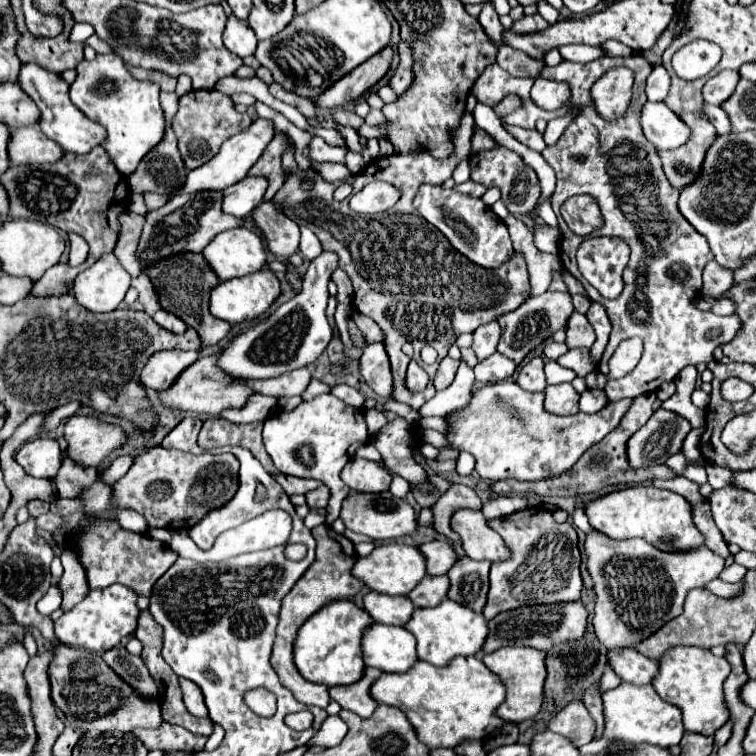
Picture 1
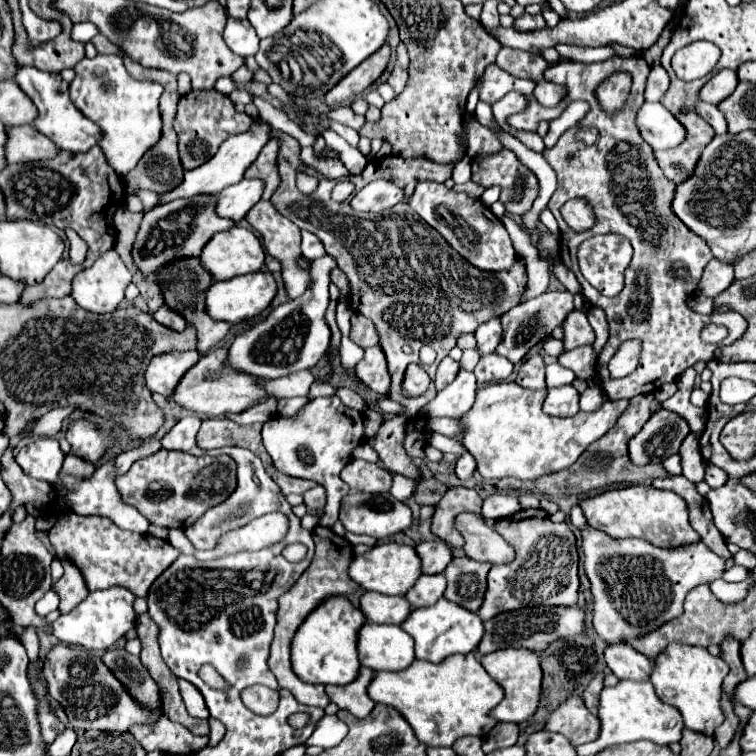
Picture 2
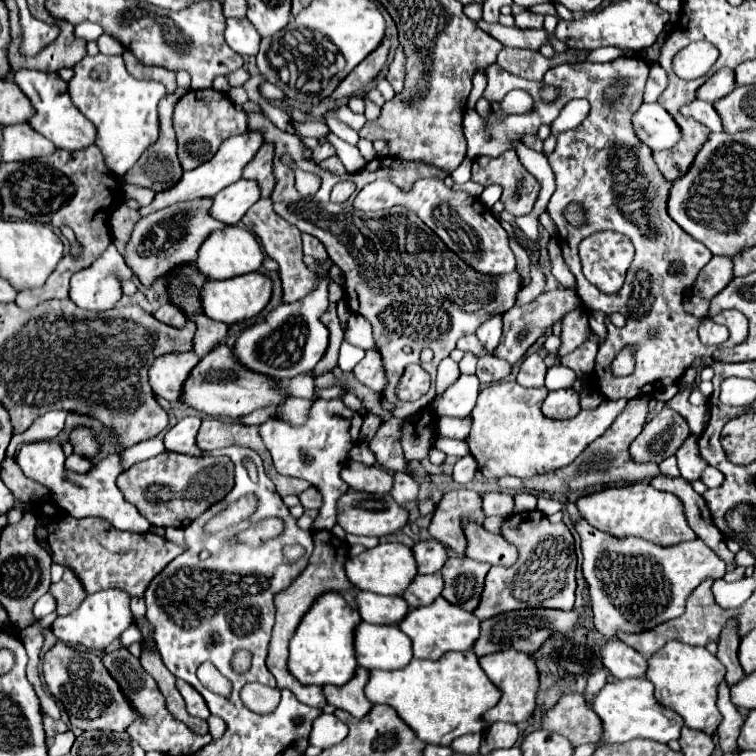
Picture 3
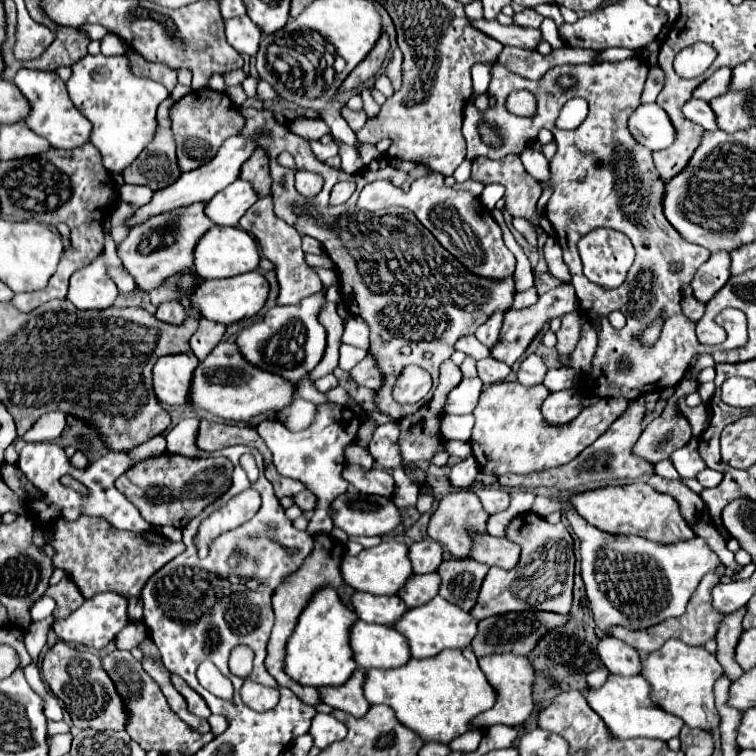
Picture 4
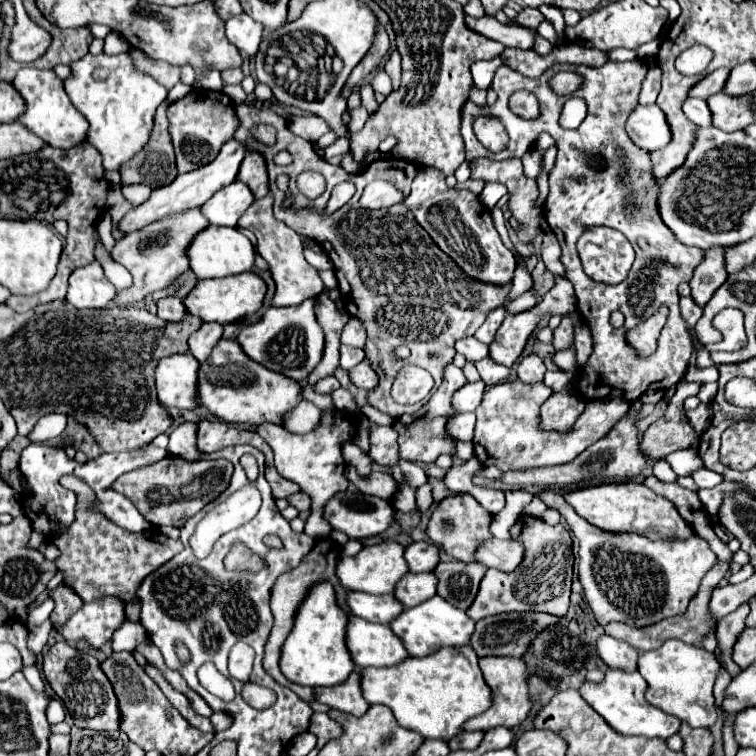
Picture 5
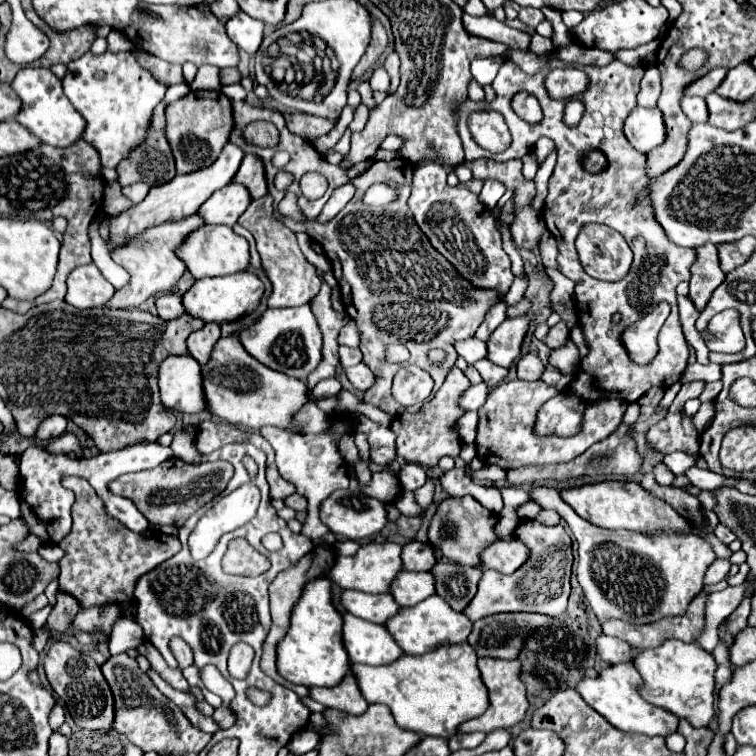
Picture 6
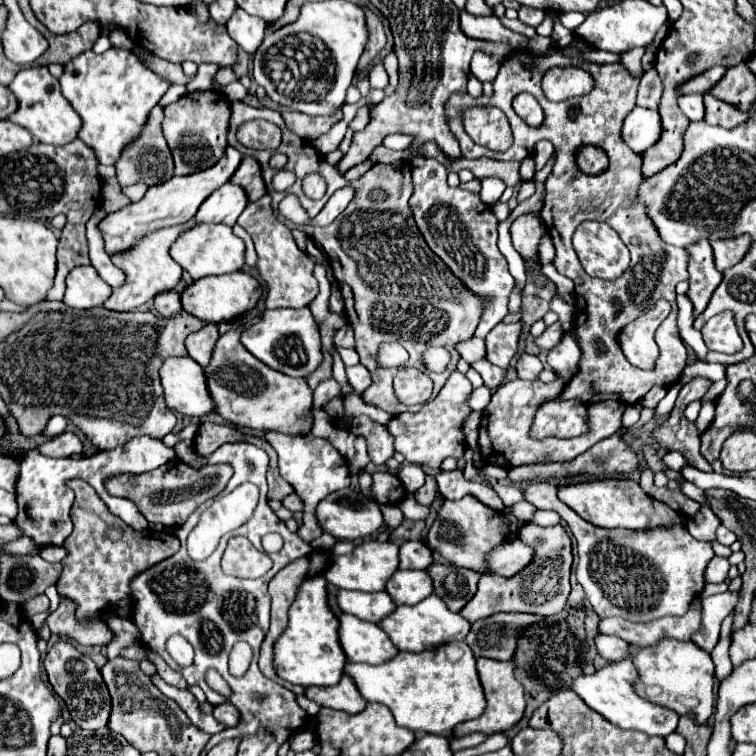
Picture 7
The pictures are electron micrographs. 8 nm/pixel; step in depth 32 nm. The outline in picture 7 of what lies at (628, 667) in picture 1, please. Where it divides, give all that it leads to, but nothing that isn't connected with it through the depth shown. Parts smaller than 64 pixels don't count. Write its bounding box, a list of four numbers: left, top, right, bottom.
[596,634,628,662]

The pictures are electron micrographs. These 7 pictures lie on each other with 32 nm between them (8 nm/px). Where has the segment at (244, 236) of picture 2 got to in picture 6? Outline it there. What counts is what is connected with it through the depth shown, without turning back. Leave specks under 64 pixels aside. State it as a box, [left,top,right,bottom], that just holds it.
[180,226,250,278]

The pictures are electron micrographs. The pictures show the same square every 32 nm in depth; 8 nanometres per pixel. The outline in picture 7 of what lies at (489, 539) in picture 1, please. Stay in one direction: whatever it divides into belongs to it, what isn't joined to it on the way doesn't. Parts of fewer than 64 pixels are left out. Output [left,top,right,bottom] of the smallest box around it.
[488,538,532,576]

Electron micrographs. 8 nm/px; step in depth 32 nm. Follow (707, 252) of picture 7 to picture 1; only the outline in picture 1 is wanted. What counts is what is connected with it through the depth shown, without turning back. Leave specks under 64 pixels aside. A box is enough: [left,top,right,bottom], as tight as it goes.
[702,260,736,298]

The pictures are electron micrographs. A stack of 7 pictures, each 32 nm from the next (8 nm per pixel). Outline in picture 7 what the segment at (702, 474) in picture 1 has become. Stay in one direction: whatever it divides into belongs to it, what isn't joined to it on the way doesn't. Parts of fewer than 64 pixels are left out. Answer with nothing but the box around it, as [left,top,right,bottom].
[662,451,688,472]

